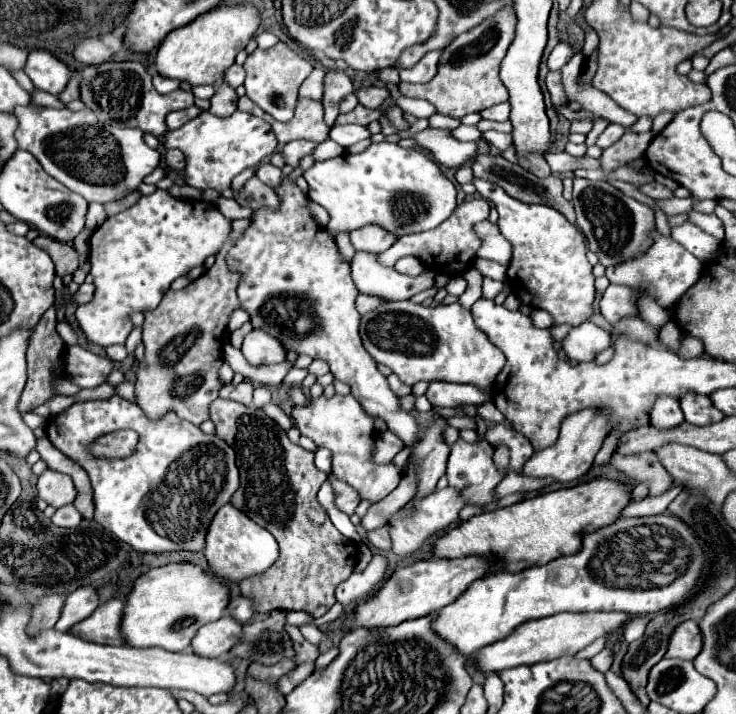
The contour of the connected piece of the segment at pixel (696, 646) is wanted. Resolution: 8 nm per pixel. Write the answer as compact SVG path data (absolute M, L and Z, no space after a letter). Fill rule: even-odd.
M685 620L675 628L665 658L681 658L681 660L693 660L701 650L701 632L695 620Z

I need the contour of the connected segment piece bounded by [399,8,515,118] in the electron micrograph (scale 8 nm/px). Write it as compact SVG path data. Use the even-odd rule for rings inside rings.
M505 8L497 12L493 18L487 18L483 24L473 28L467 34L457 36L449 48L441 52L439 58L439 72L427 84L399 84L403 96L423 98L431 102L439 114L461 118L471 112L481 112L493 104L507 102L507 88L499 78L499 64L515 38L515 12ZM471 46L471 52L461 52ZM455 60L455 62L453 62Z

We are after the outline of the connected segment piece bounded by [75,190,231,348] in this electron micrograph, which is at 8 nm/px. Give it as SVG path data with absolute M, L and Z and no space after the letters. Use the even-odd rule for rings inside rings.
M155 190L149 196L141 196L139 202L129 210L107 218L91 236L89 262L93 264L89 272L93 274L95 284L93 300L81 304L75 312L75 320L79 322L85 338L101 348L107 348L111 344L125 344L133 329L131 314L155 310L175 278L185 276L195 266L203 266L207 256L217 254L221 244L229 236L229 224L231 220L227 220L213 204L201 200L177 200L171 198L167 190Z

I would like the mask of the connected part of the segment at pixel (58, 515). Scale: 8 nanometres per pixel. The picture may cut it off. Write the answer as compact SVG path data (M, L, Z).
M67 504L67 506L59 508L51 520L55 526L61 528L76 528L79 526L79 522L83 520L83 516L77 512L77 508L73 504Z

